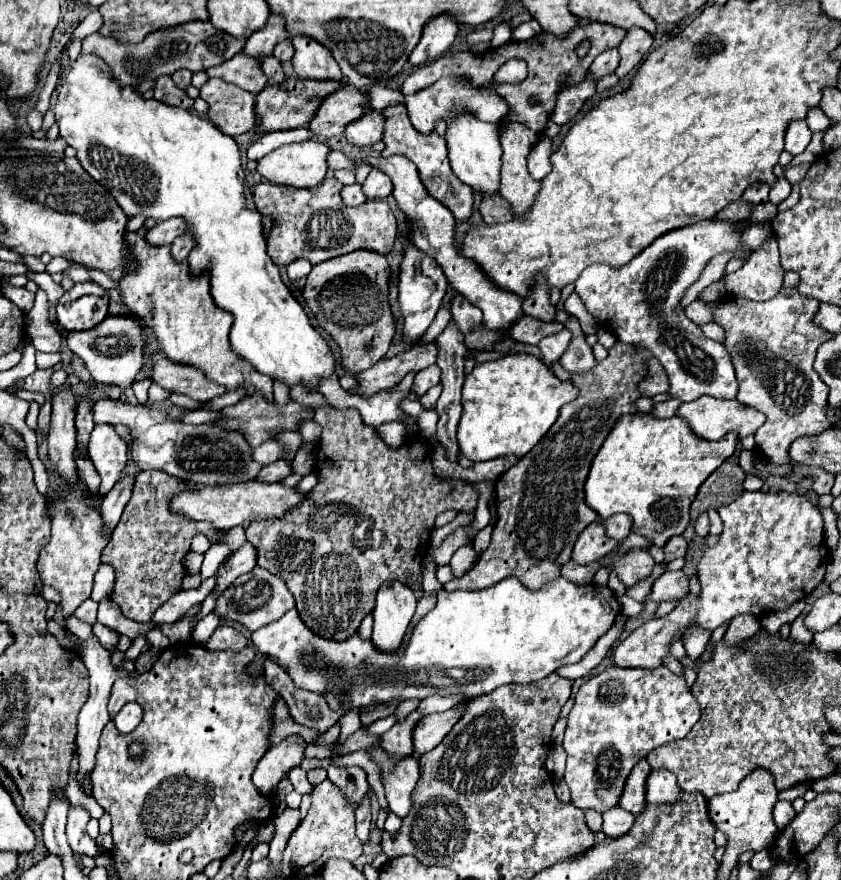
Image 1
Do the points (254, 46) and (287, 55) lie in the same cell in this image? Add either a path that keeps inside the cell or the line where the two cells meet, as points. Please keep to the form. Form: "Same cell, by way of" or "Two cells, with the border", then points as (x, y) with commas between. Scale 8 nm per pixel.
Two cells, with the border (273, 54), (274, 48), (277, 46), (277, 43), (285, 41), (285, 39), (289, 38)

